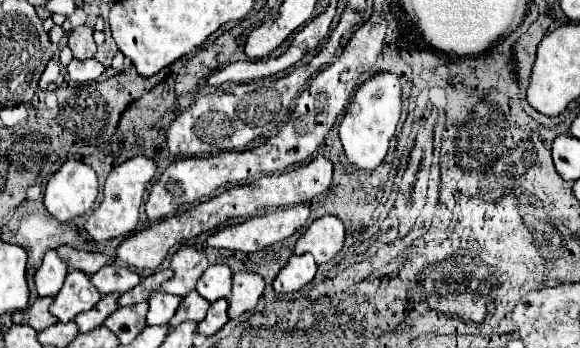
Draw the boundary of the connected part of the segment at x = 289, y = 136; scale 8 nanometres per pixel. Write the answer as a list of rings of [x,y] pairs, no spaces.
[[[351,37],[349,43],[345,45],[341,57],[333,65],[329,65],[327,69],[317,73],[315,79],[311,79],[309,87],[301,93],[289,121],[265,145],[259,145],[249,151],[225,151],[225,153],[219,153],[213,157],[179,159],[173,165],[169,165],[165,169],[165,173],[155,181],[155,185],[149,193],[149,199],[145,203],[147,217],[151,221],[171,217],[179,205],[195,203],[203,197],[211,197],[211,193],[215,193],[215,189],[225,183],[245,181],[259,173],[277,173],[277,171],[287,169],[289,165],[303,163],[309,155],[313,155],[317,151],[317,147],[323,143],[325,135],[335,125],[337,115],[351,101],[359,75],[369,71],[375,65],[377,57],[381,55],[383,41],[385,41],[385,37]]]

